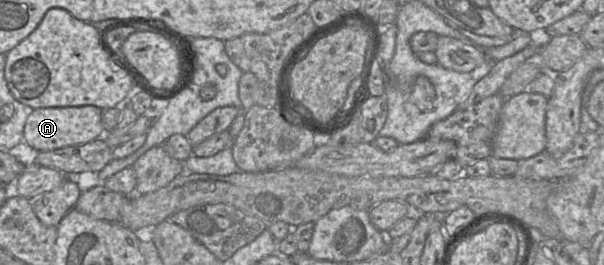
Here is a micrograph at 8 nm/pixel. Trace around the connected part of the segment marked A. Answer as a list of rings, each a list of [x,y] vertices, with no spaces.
[[[93,105],[69,107],[43,107],[28,116],[23,140],[38,151],[51,151],[62,147],[80,145],[101,138],[105,134],[102,109]]]

